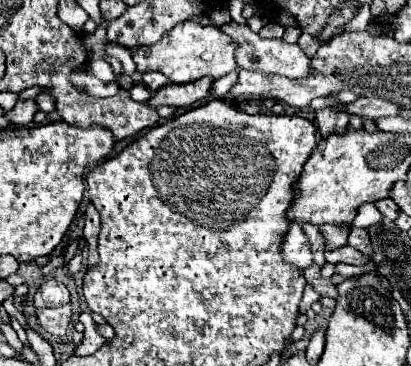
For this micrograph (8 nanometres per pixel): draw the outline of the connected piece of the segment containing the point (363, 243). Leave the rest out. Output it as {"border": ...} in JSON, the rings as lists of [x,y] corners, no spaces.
{"border":[[[351,228],[349,246],[353,246],[355,250],[363,252],[363,254],[369,256],[369,258],[373,258],[373,250],[371,250],[371,242],[369,242],[367,230],[363,230],[363,228]]]}

